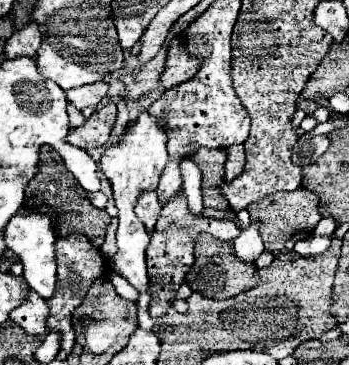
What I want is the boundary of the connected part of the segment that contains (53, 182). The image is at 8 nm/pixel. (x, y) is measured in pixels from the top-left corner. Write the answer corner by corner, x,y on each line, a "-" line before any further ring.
51,146
41,148
41,160
39,160
39,174
29,182
27,186
27,208
47,214
53,220
57,236
67,236
71,232
85,234
97,248
101,248
105,240
105,230
111,222
111,216
105,210
95,208
85,194
77,194
79,182
75,176
65,168
59,152

